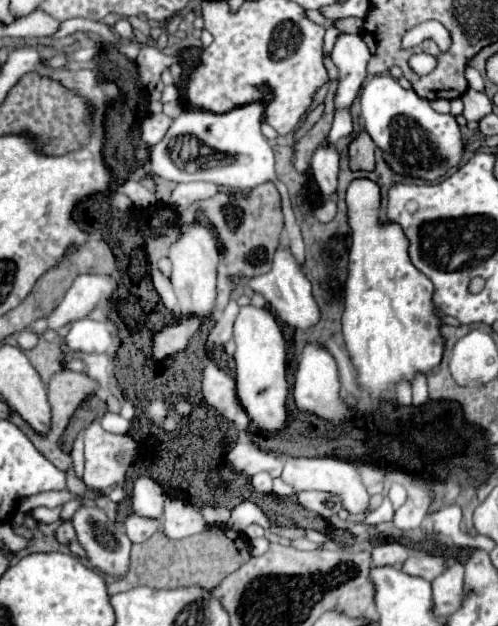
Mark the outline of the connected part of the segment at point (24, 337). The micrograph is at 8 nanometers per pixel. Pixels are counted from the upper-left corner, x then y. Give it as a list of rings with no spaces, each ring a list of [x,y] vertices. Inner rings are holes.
[[[25,328],[17,334],[17,342],[19,342],[19,348],[21,350],[31,350],[37,342],[39,342],[39,336],[35,334],[33,328]]]

